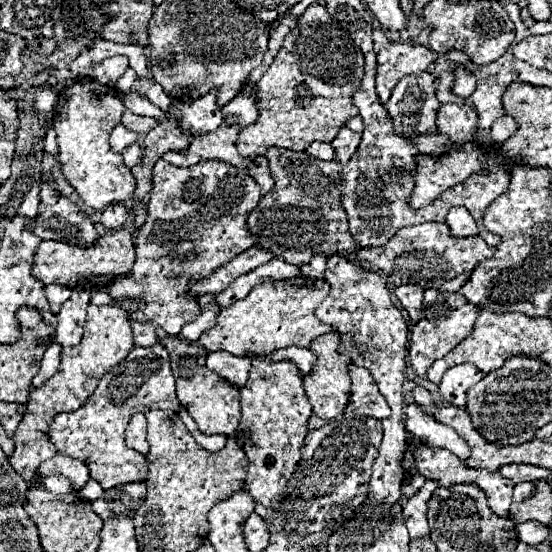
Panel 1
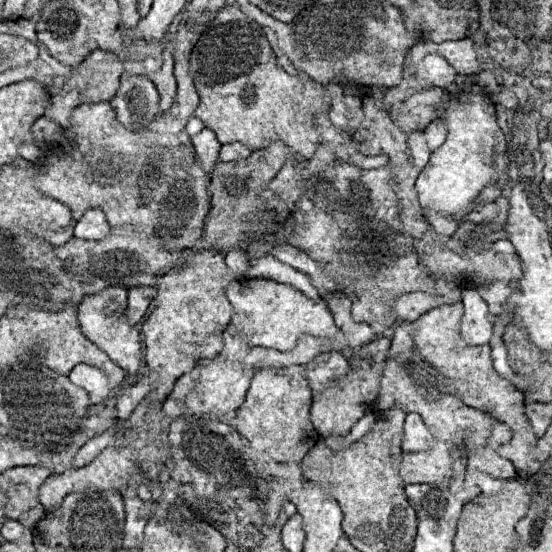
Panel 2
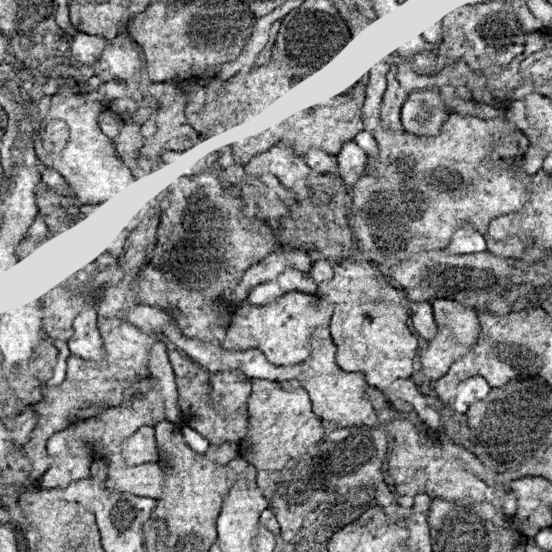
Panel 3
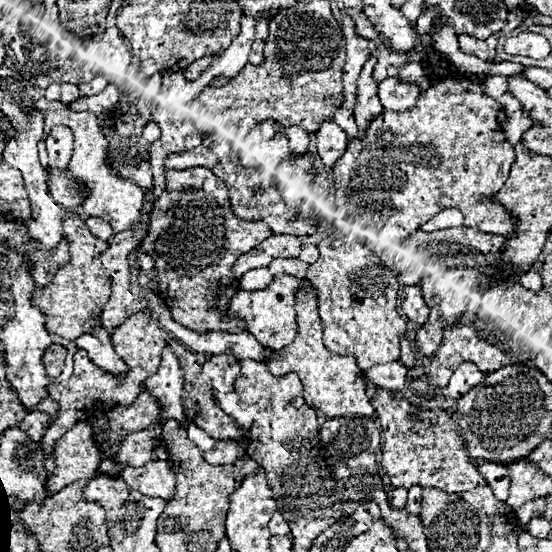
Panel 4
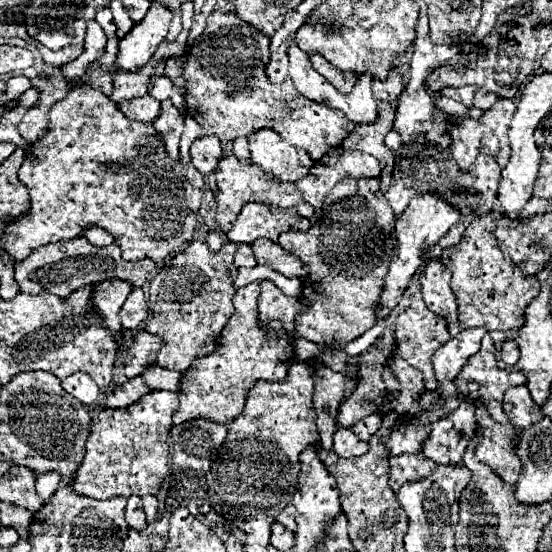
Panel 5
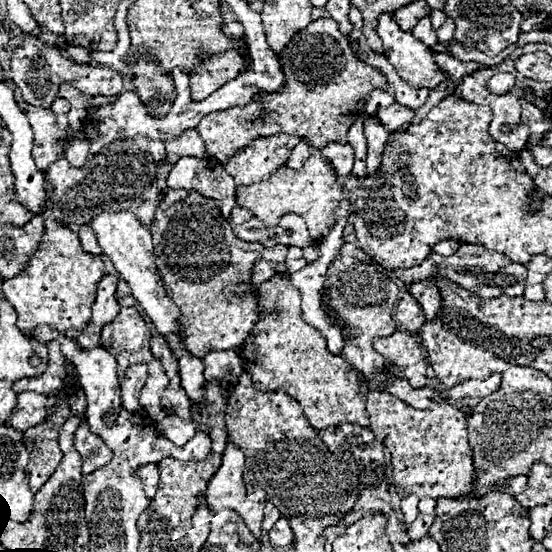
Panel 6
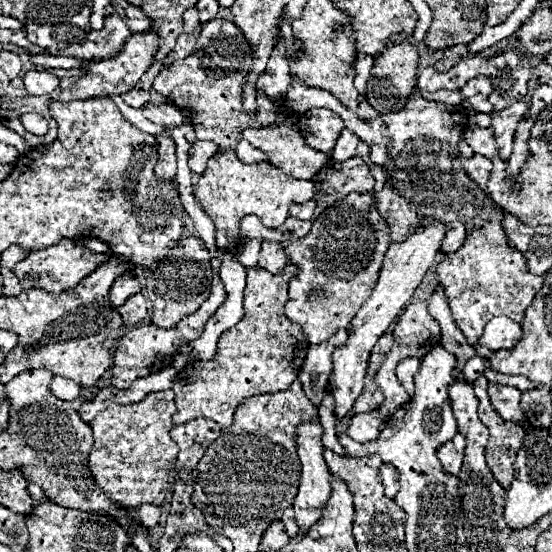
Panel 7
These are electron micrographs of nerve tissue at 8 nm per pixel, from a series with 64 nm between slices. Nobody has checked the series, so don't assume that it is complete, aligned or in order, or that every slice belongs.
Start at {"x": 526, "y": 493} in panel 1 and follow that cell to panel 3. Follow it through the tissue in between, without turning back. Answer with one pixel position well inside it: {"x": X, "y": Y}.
{"x": 542, "y": 519}

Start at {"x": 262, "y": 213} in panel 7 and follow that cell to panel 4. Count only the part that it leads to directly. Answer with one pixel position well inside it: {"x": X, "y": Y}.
{"x": 298, "y": 174}

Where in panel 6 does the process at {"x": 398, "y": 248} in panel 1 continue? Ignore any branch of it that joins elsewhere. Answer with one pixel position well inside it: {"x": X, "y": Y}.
{"x": 486, "y": 274}

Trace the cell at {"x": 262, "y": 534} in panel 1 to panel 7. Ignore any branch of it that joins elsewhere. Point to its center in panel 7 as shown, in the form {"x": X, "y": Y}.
{"x": 274, "y": 538}

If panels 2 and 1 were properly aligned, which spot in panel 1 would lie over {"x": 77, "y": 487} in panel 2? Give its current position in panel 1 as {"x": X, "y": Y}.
{"x": 474, "y": 487}

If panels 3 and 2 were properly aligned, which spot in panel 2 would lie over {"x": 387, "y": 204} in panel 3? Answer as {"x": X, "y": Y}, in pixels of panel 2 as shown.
{"x": 171, "y": 192}

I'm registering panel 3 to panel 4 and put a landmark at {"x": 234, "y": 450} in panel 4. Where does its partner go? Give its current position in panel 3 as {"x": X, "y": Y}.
{"x": 226, "y": 451}

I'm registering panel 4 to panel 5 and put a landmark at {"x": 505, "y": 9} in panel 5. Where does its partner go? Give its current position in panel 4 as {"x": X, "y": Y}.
{"x": 30, "y": 0}

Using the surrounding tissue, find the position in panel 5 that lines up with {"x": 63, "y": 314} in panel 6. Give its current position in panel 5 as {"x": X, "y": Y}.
{"x": 480, "y": 310}

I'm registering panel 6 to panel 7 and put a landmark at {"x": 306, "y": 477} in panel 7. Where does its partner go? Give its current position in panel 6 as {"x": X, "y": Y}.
{"x": 237, "y": 481}

